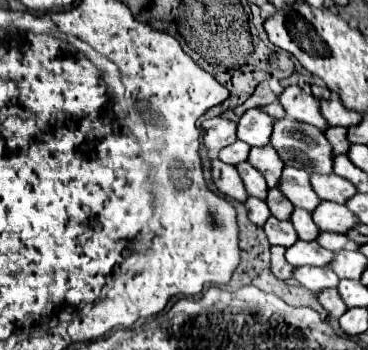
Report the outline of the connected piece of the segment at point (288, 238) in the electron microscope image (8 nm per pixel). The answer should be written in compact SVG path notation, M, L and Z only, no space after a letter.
M269 218L265 224L263 224L263 230L269 238L271 244L279 244L279 246L293 246L297 242L297 234L295 234L295 228L293 224L287 220L287 222L281 222L277 218Z

